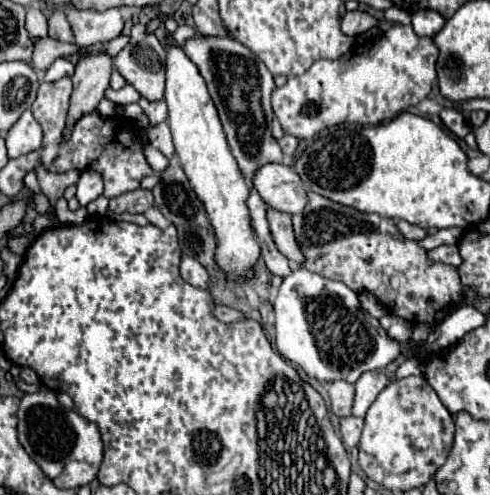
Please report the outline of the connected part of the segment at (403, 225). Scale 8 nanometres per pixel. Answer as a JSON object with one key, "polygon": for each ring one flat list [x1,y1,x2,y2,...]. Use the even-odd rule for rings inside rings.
{"polygon":[[399,220,397,226,399,226,401,234,403,234,405,238,409,238,409,240,417,240,417,242,419,242,419,240,423,240,423,238,427,236,427,230,425,230,425,228,415,226,415,224,409,224,409,222,405,222,405,220]]}

